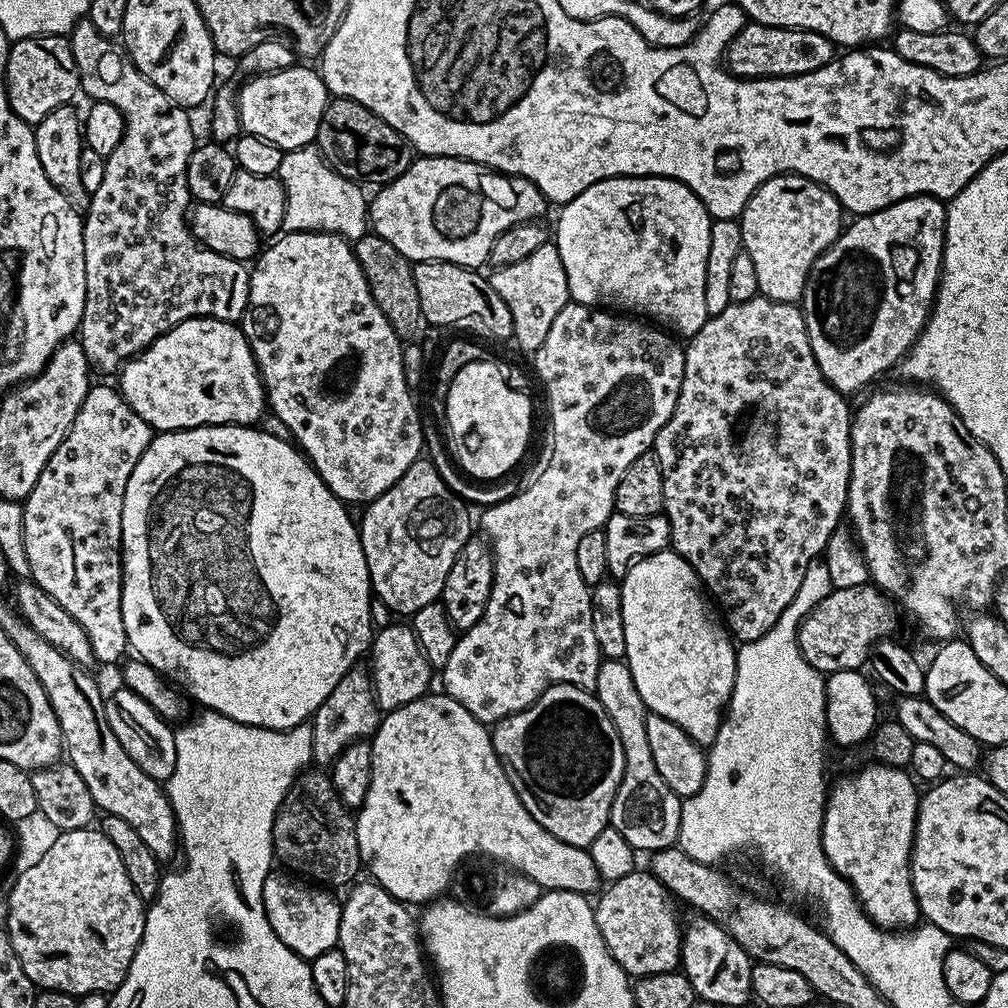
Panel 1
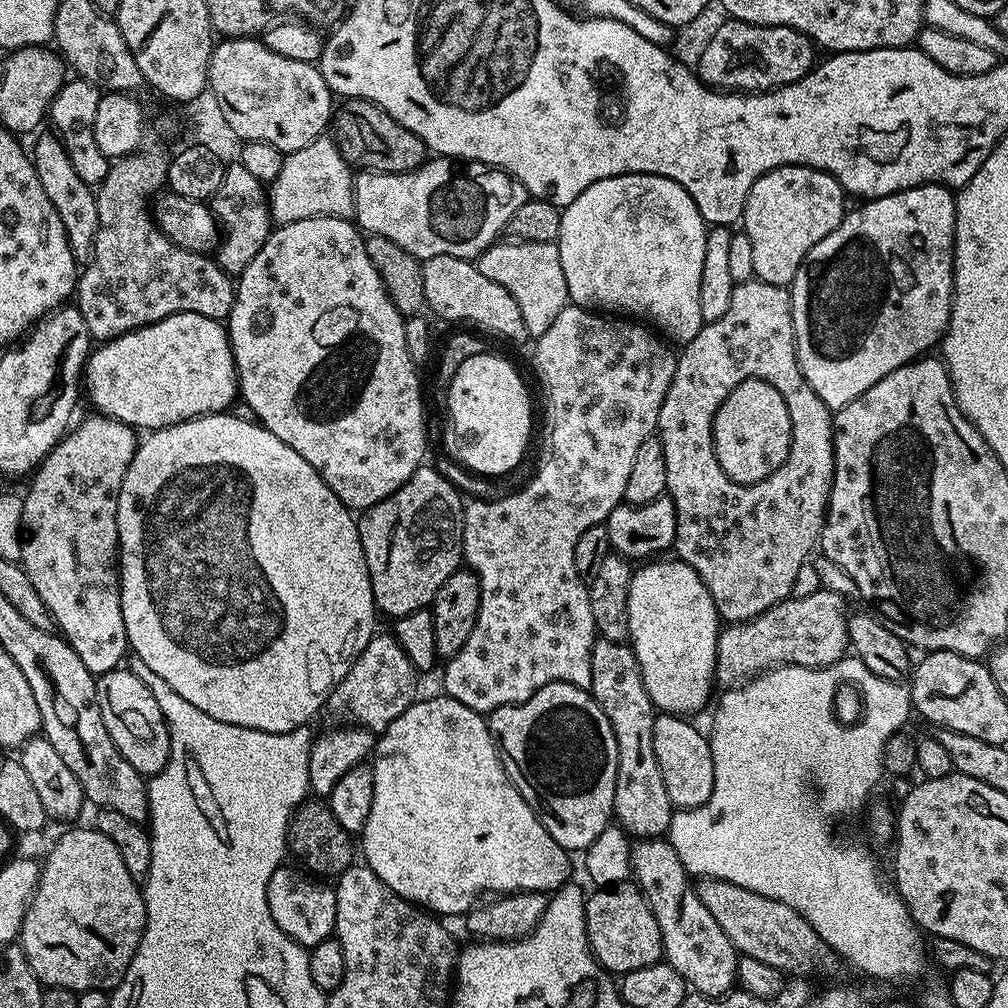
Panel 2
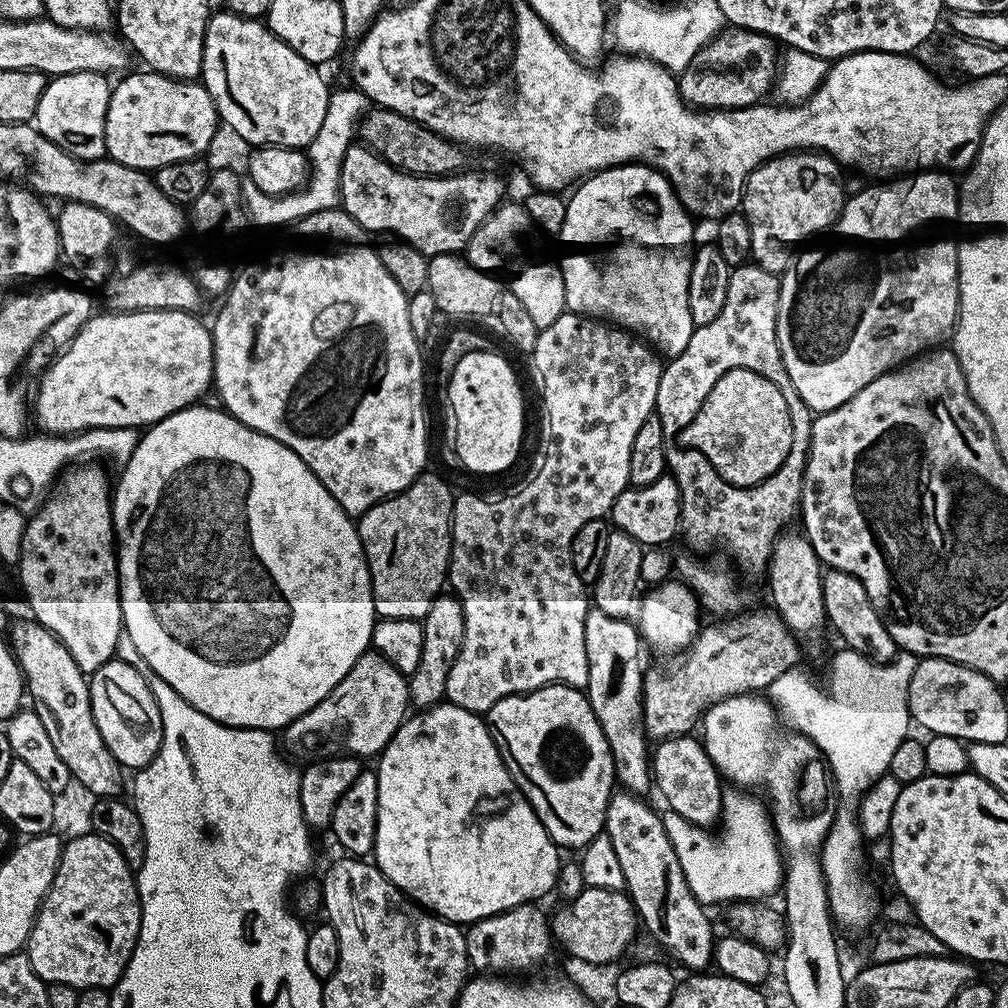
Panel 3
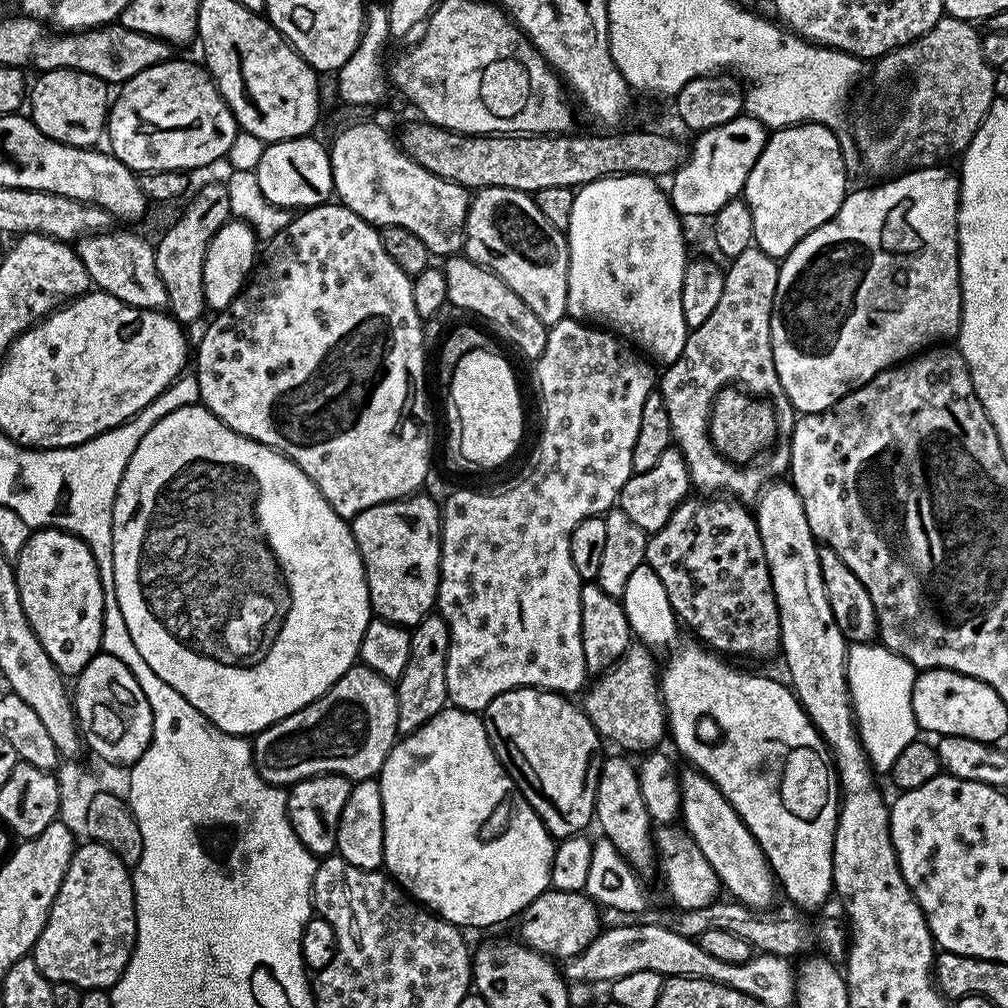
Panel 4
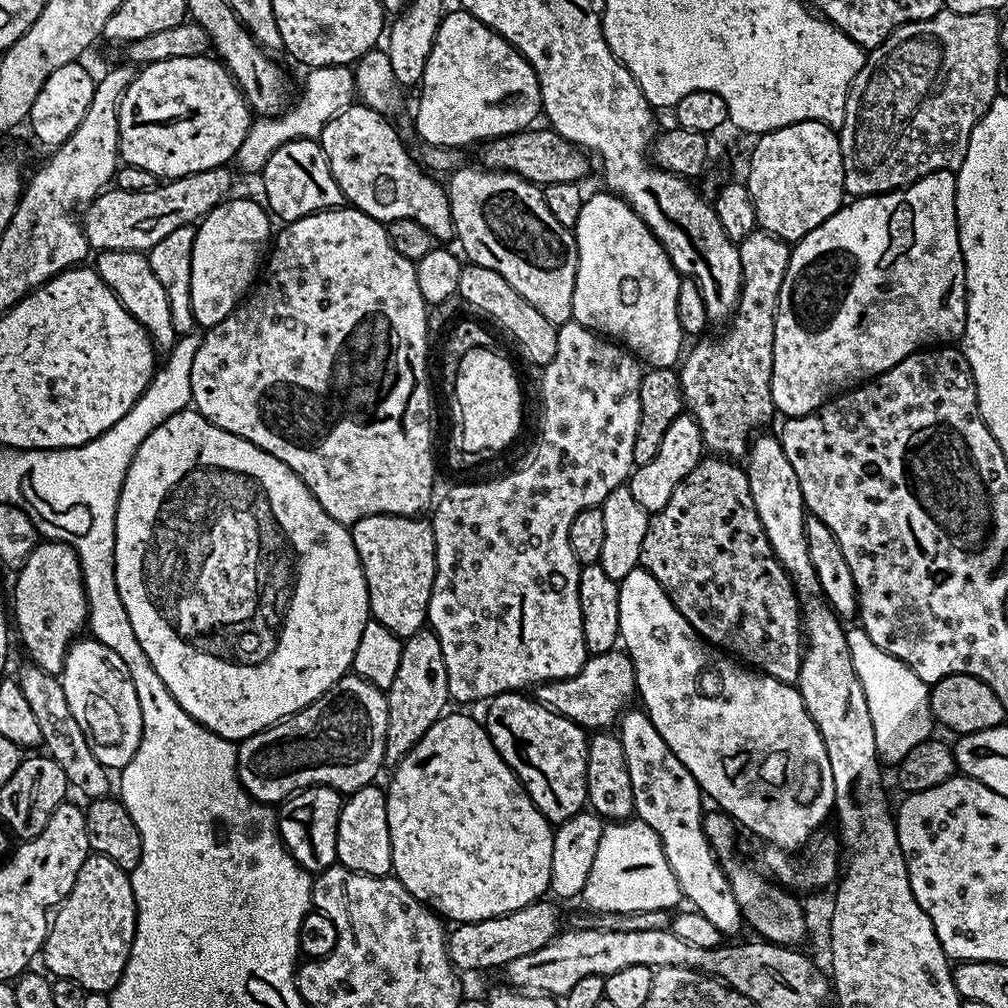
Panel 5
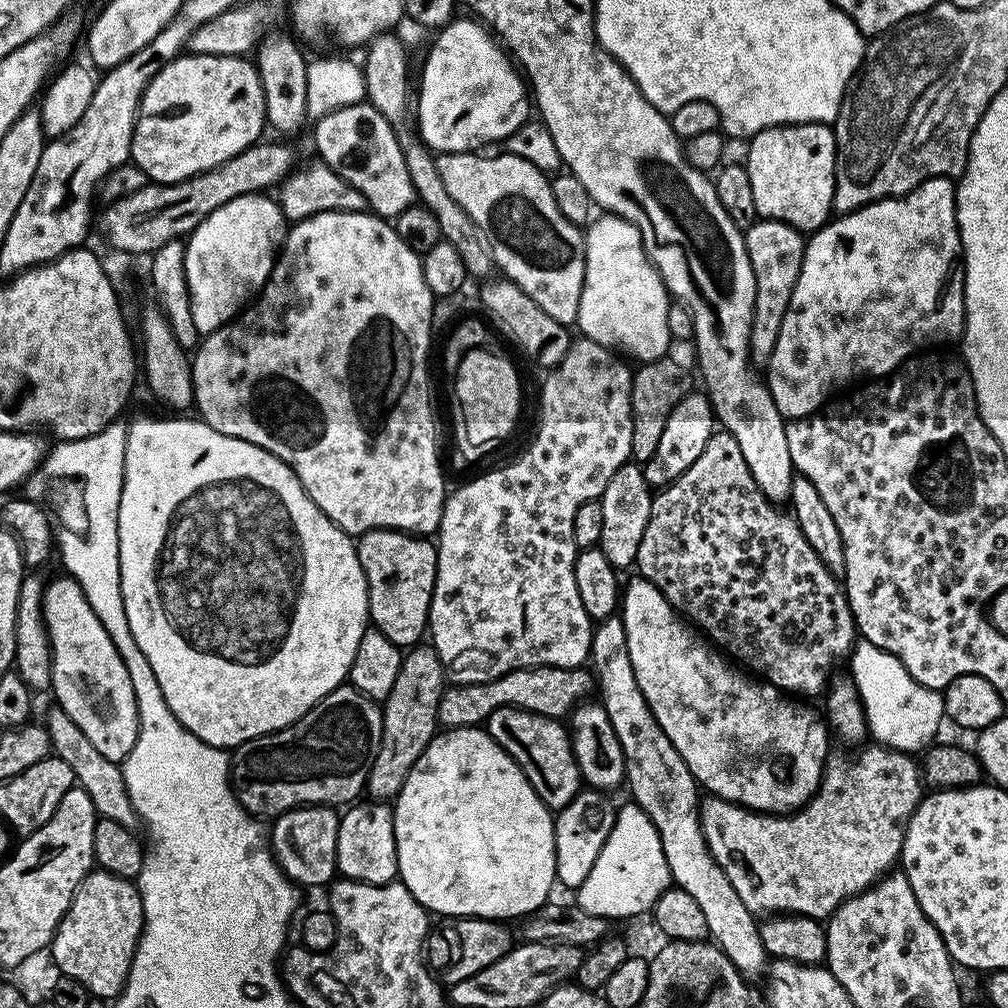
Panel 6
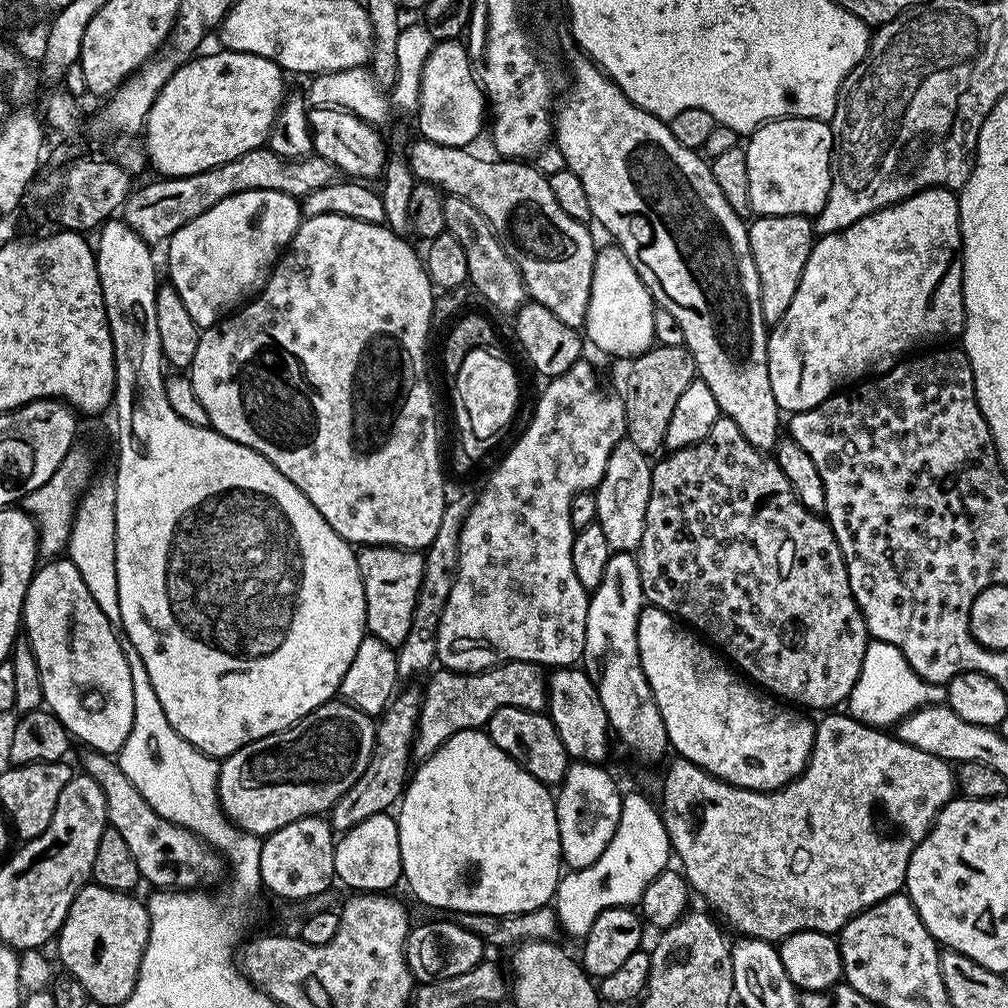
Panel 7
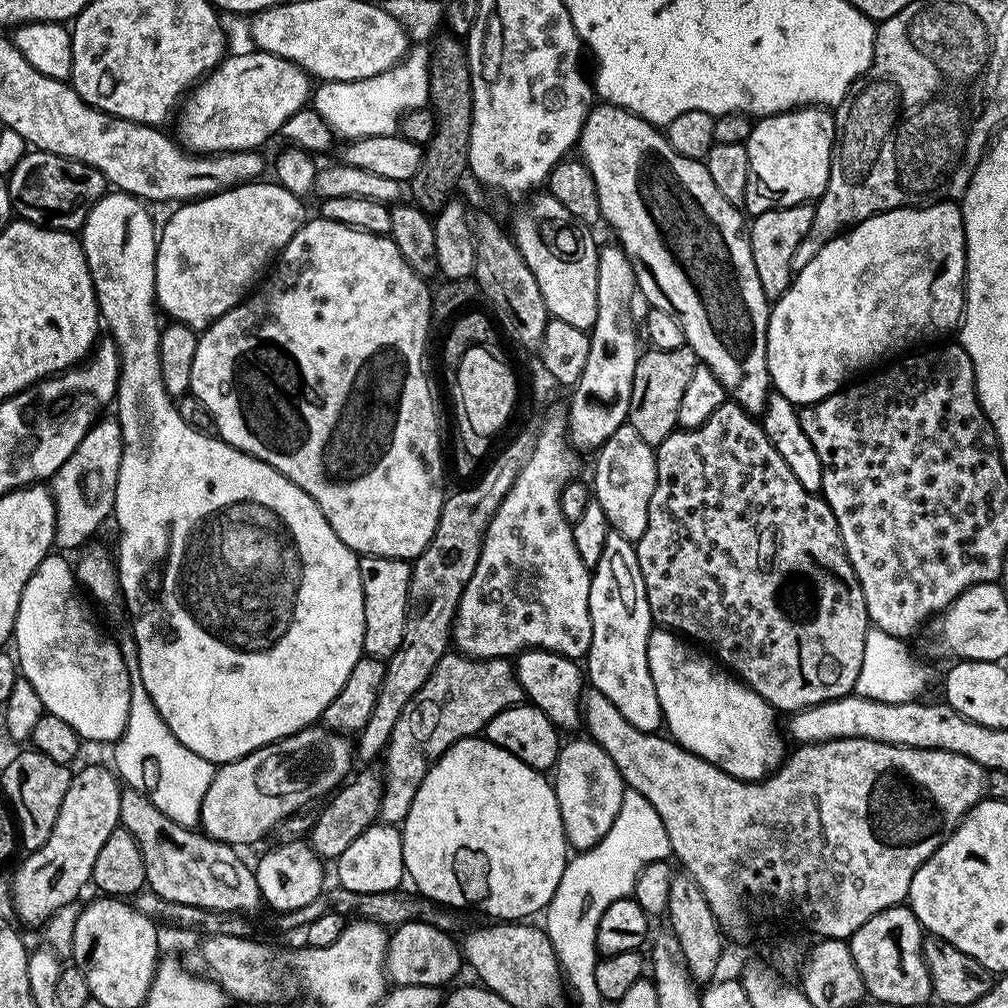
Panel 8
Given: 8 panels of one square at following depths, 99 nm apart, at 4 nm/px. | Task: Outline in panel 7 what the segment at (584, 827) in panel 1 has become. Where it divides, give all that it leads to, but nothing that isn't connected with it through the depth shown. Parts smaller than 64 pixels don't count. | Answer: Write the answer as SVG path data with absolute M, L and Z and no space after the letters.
M500 708L488 719L486 731L491 740L507 756L517 760L531 776L549 786L564 783L570 757L566 746L562 746L562 738L558 738L551 716L544 712L528 712L525 708Z

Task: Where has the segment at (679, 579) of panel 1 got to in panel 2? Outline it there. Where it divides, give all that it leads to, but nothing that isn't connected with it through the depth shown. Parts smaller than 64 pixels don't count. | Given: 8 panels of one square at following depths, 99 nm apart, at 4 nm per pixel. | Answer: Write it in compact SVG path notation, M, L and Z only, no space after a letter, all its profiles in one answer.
M668 558L645 563L632 573L628 599L628 640L653 705L664 714L692 714L688 712L698 711L714 689L716 647L722 621L716 612L714 598L710 598L710 590L706 590L695 570L679 558L664 559Z

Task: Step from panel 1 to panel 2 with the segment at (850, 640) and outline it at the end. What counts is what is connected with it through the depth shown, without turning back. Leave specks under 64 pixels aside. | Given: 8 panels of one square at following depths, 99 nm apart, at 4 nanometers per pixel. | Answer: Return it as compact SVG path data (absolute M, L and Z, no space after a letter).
M820 587L814 594L798 596L775 604L770 610L758 614L749 620L721 627L718 646L716 647L716 678L715 683L721 684L721 689L737 687L761 672L770 668L778 668L786 664L802 666L803 668L830 668L843 660L849 651L848 618L849 609L844 609L845 597L838 593Z

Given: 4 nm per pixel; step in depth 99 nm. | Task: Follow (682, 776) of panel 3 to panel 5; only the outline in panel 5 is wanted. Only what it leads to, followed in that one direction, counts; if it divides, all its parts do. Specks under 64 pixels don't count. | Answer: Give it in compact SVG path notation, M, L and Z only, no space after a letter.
M719 810L705 811L704 833L712 851L722 861L724 874L730 882L730 890L734 890L734 902L738 902L743 923L747 927L749 924L756 931L755 935L767 943L799 945L799 940L808 932L808 916L800 905L801 897L795 891L785 888L783 884L766 878L759 867L748 868L742 857L732 856L736 852L736 832L738 833L738 828L731 816Z

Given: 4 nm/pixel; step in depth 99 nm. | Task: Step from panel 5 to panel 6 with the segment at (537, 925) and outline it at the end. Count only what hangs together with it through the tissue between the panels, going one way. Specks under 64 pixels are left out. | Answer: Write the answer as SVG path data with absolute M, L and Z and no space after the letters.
M466 916L463 918L452 918L447 922L429 931L426 941L426 963L433 976L440 981L441 985L451 986L462 982L462 978L470 978L470 974L478 974L478 970L486 970L493 962L498 962L514 946L514 939L508 933L509 925L498 920L485 920L479 916Z

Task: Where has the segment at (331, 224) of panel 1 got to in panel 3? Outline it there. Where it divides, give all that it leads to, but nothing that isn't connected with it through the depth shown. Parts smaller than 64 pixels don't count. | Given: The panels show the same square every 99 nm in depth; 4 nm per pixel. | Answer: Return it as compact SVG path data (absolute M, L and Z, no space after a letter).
M349 86L340 90L333 89L328 95L326 115L322 120L321 129L315 135L314 142L308 144L306 155L310 167L309 181L296 192L289 192L284 196L266 195L252 179L241 179L241 197L249 218L260 228L274 228L276 226L291 225L297 220L303 220L312 213L333 211L340 203L341 163L345 154L351 148L358 132L361 116L372 106L371 100L360 89Z

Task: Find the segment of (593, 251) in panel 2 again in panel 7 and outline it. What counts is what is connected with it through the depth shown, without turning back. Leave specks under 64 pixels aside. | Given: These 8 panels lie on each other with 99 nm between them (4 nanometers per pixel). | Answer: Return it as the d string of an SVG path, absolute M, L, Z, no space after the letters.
M615 246L601 247L594 262L592 293L583 326L591 347L593 344L601 348L608 356L641 356L653 347L656 338L656 310L656 301L652 299L650 290L646 290L642 278L638 278L638 270L630 266L630 258L626 258L624 251Z

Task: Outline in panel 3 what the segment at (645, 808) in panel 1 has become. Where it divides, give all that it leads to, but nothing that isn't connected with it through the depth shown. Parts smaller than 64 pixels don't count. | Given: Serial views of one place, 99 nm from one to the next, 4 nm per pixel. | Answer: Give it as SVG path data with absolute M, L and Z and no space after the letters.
M594 606L589 607L586 614L584 633L586 634L586 662L588 663L586 695L602 726L602 734L606 734L606 742L610 746L619 787L626 792L644 794L648 787L650 789L653 787L654 777L650 759L650 740L644 731L644 673L646 664L640 661L642 637L637 625L632 620L610 618L610 614L606 614L606 610L598 610Z

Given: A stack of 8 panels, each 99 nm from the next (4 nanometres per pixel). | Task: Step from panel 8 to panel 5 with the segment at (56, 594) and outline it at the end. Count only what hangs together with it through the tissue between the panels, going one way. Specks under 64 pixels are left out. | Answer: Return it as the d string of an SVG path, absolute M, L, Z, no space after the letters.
M80 638L68 649L59 678L62 690L66 690L66 702L70 702L70 711L78 726L82 726L94 750L94 758L106 769L123 770L130 758L134 758L144 729L138 694L126 662L122 662L110 646L102 646L102 642L91 638Z

